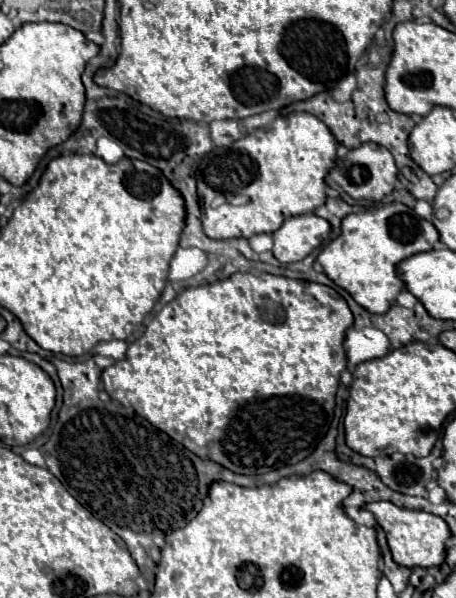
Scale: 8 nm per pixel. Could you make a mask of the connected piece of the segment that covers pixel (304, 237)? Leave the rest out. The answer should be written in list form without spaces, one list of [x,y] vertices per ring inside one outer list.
[[[315,213],[291,217],[281,225],[281,229],[273,233],[275,239],[273,255],[281,263],[301,261],[325,239],[329,239],[329,235],[331,235],[329,221]]]

